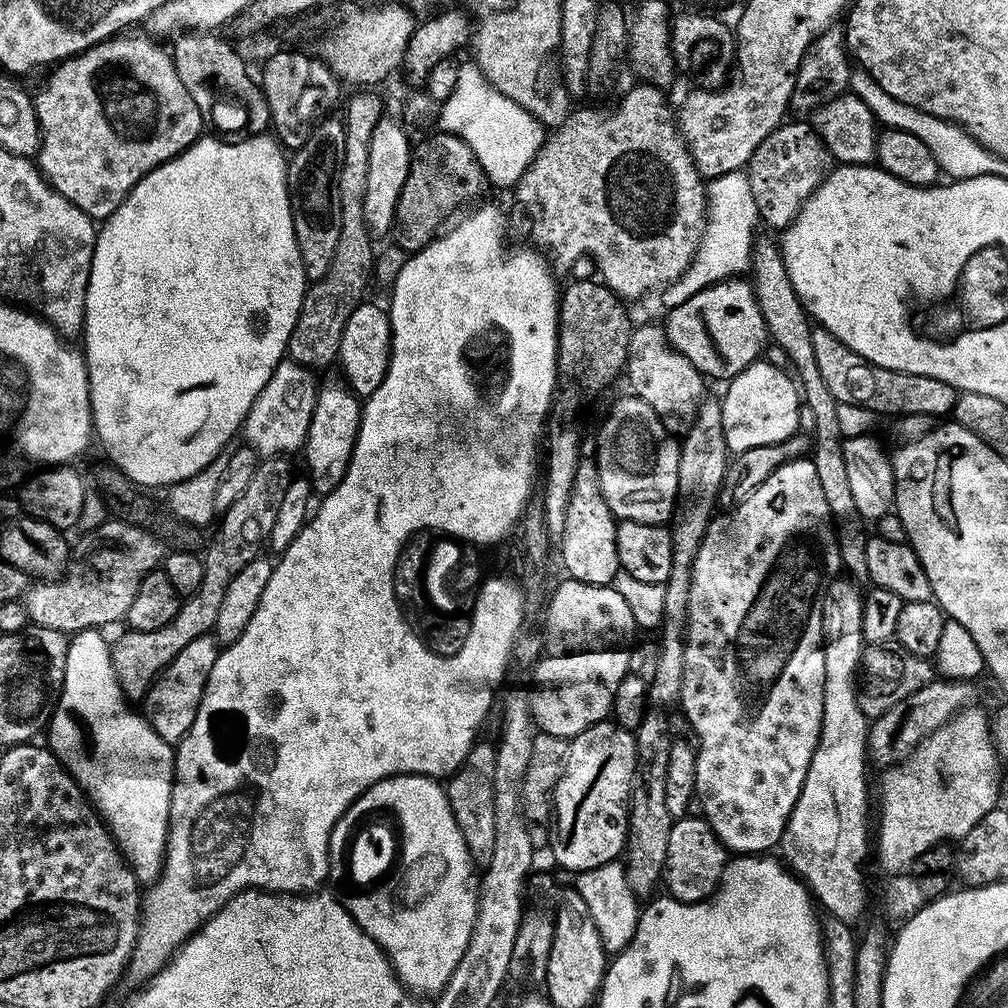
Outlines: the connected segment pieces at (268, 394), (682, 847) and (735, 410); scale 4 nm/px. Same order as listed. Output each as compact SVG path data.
M285 358L280 361L280 364L274 370L274 374L270 374L270 382L266 382L266 386L262 391L258 394L258 398L254 402L254 406L248 412L248 417L245 418L244 423L242 425L242 436L245 436L247 443L251 445L251 447L255 448L257 453L261 457L264 458L276 458L281 454L288 454L284 452L296 452L299 453L301 449L304 447L304 443L306 442L306 438L308 437L308 431L310 430L310 422L312 421L312 415L314 414L314 402L316 401L316 390L318 387L318 380L315 380L313 373L309 371L309 369L305 368L304 365L296 363L295 360L291 358Z
M689 814L677 819L670 830L670 842L666 842L662 880L665 885L668 883L672 898L683 904L696 904L709 899L719 889L720 881L724 879L724 867L730 859L729 849L716 837L708 821L696 816Z
M761 358L727 381L725 388L728 389L722 395L720 409L729 453L754 450L754 446L770 446L797 435L800 412L802 416L802 393L797 381L784 371L781 365Z

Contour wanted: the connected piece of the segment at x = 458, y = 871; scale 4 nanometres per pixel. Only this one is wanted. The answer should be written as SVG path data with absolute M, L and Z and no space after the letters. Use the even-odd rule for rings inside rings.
M387 776L370 786L344 811L344 817L334 826L328 843L328 870L331 879L336 879L337 886L344 891L344 907L356 920L356 925L387 952L401 981L416 994L434 996L443 992L455 968L459 966L460 959L466 954L477 920L482 884L474 874L474 859L465 838L458 830L458 822L454 822L448 793L442 787L441 781L430 776ZM375 812L378 812L378 828L388 830L390 856L384 870L370 868L366 872L372 872L373 876L384 876L389 868L392 868L392 860L397 862L397 866L395 871L388 873L388 884L384 884L384 888L376 888L372 896L360 896L352 885L354 872L350 867L350 845L356 839L360 820L363 820L366 814Z

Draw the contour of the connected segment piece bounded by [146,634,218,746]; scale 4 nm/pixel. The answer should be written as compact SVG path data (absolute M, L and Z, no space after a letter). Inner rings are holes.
M208 634L203 640L195 640L186 645L189 657L201 656L204 660L188 660L177 658L164 667L163 672L152 681L148 689L146 719L154 731L167 744L176 746L185 734L194 726L194 718L198 714L198 706L202 702L202 694L206 690L206 682L210 678L210 670L214 670L214 662L218 652L218 641L215 635Z

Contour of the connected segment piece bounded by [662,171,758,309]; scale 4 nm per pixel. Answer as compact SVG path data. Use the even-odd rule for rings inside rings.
M743 171L711 177L706 184L706 219L704 236L696 250L696 257L678 279L663 289L665 309L686 302L703 288L710 288L722 280L739 277L749 271L752 262L754 231L752 223L757 223L758 213L750 182Z

